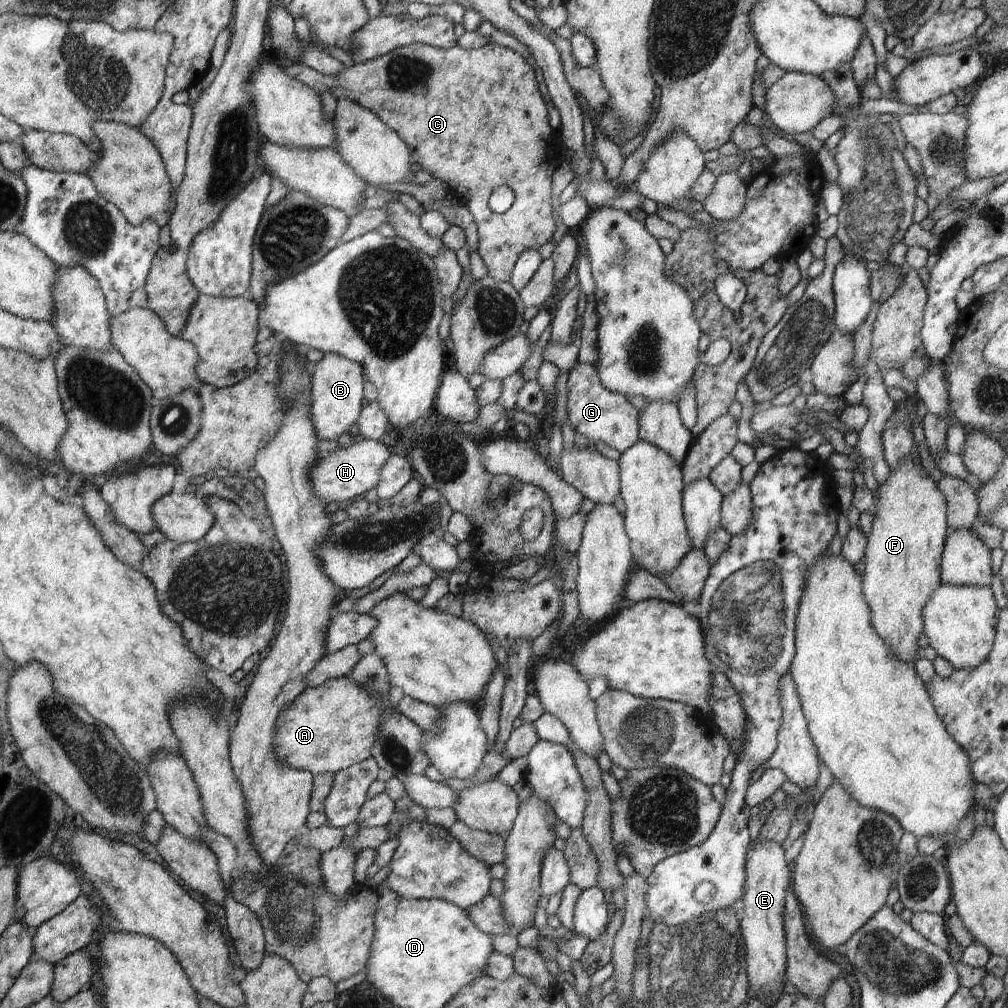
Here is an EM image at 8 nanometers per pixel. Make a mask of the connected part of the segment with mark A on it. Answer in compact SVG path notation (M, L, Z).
M350 677L330 679L320 686L306 687L293 703L290 703L289 707L284 707L277 716L273 734L273 753L290 768L302 769L313 775L336 774L371 756L371 746L381 725L382 711L385 709L379 706L379 695L373 699Z

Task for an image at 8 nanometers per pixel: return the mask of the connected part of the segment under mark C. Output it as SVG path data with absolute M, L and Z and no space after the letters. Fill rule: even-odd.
M492 42L482 45L477 49L463 49L456 44L452 48L442 50L424 43L414 43L403 47L398 47L393 51L387 52L375 59L345 67L342 72L337 75L323 75L321 72L310 68L304 63L288 64L282 62L283 72L304 83L307 87L315 90L320 96L328 91L337 102L340 99L348 99L352 102L363 106L372 115L376 115L389 129L392 129L406 144L409 150L410 160L418 166L422 166L421 170L425 170L428 174L432 174L433 178L438 178L442 182L446 182L449 192L454 194L455 199L461 199L461 203L467 206L470 214L473 216L474 222L478 229L478 246L475 250L486 265L487 274L493 276L495 280L508 281L511 277L512 269L520 255L528 249L539 249L546 242L555 240L562 231L556 215L553 212L553 202L551 201L551 180L555 168L562 162L560 148L560 138L558 133L552 130L548 123L548 110L546 104L538 90L538 82L534 75L534 68L520 55L520 53L503 47L498 43ZM502 185L508 186L514 191L514 200L512 206L506 213L495 213L490 210L488 199L490 195L500 188Z

